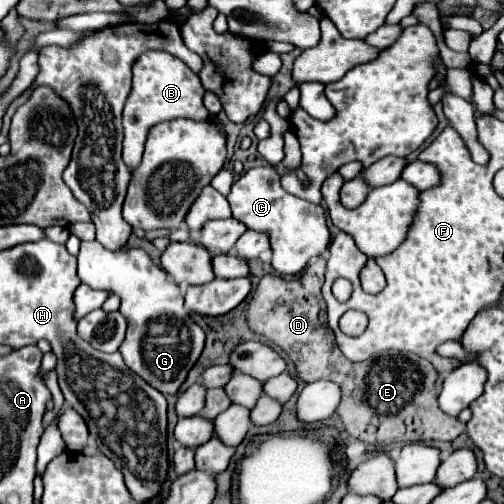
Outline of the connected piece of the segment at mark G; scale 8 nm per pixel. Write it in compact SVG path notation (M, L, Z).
M97 240L81 242L79 278L95 290L109 290L121 298L121 314L127 320L127 334L119 352L129 370L139 374L163 396L177 394L189 370L199 360L205 346L205 332L199 324L187 322L179 286L153 264L145 250L107 250Z

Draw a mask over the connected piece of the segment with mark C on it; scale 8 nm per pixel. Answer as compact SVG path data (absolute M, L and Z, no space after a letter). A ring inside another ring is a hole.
M275 166L265 168L251 168L245 172L231 188L227 196L233 218L247 224L251 230L261 230L271 234L271 248L273 248L273 268L279 274L297 274L301 272L309 258L319 256L331 244L331 232L327 226L325 210L317 204L309 204L307 200L295 198L293 194L285 192L279 182L279 174Z

